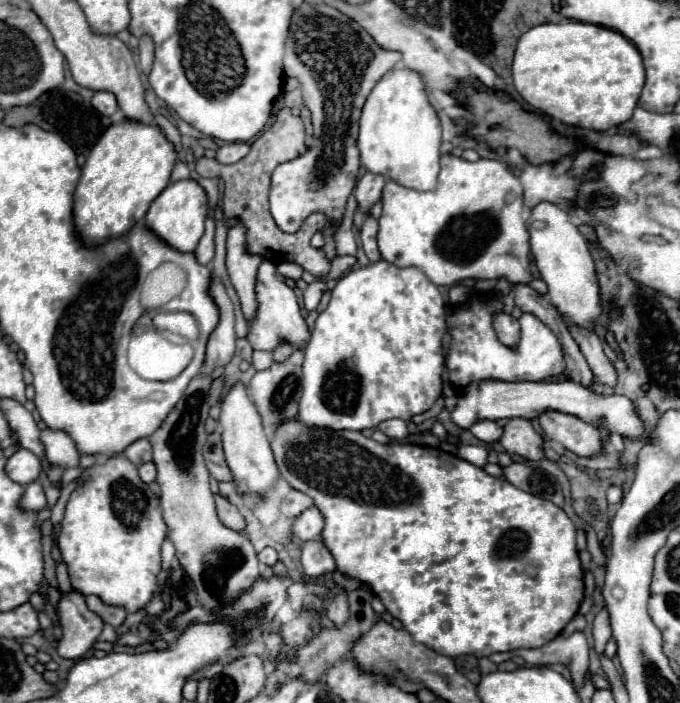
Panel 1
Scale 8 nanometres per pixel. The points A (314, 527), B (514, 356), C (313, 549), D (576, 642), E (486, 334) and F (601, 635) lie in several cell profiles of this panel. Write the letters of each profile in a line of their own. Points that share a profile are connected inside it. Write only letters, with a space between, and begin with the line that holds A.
A
B E
C
D
F

